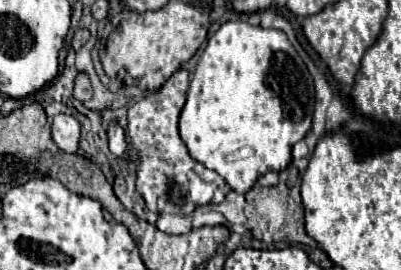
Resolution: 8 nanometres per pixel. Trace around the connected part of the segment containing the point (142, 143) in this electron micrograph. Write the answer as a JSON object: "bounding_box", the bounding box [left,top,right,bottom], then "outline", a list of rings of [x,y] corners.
{"bounding_box":[129,69,227,215],"outline":[[[185,69],[173,73],[167,83],[143,97],[141,101],[137,101],[131,109],[129,109],[129,139],[131,145],[139,151],[139,171],[137,171],[137,191],[141,193],[141,197],[145,199],[149,211],[155,213],[177,213],[177,215],[189,215],[195,211],[197,203],[191,199],[189,195],[189,173],[199,173],[201,181],[211,183],[215,193],[211,197],[211,201],[219,201],[227,187],[221,181],[221,177],[209,169],[205,169],[201,163],[197,163],[193,157],[189,157],[185,143],[179,137],[179,129],[177,129],[177,121],[179,121],[179,113],[185,105],[185,95],[187,95],[187,85],[189,85],[189,73]]]}

